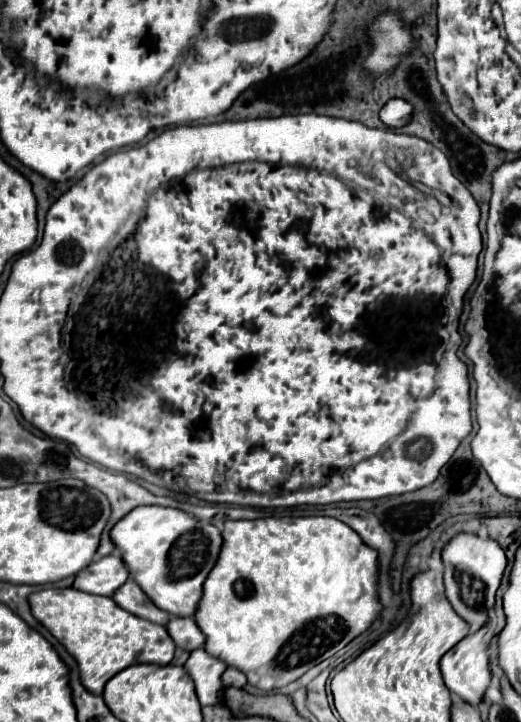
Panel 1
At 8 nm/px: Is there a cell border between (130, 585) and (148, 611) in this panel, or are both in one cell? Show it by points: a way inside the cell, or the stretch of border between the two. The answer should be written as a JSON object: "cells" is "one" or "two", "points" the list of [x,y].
{"cells":"one","points":[[131,604]]}

